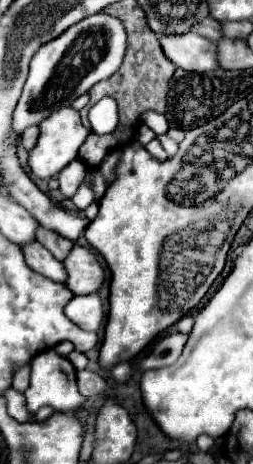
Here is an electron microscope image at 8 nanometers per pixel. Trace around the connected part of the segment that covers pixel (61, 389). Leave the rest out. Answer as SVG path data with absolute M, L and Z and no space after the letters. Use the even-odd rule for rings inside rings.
M47 349L33 357L31 361L31 385L25 391L27 409L31 413L37 413L39 407L51 405L53 409L81 409L85 403L85 397L77 389L75 381L75 367L69 363L69 359L61 357L55 349Z

